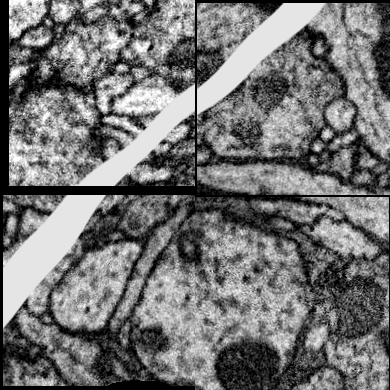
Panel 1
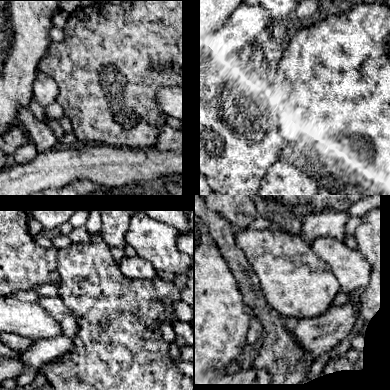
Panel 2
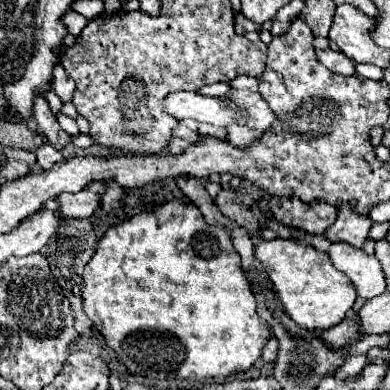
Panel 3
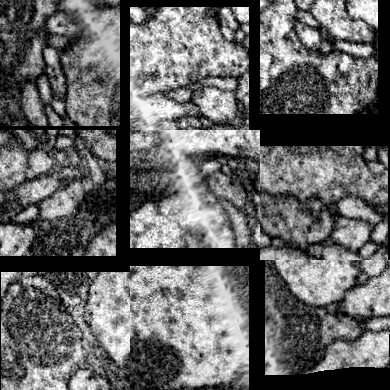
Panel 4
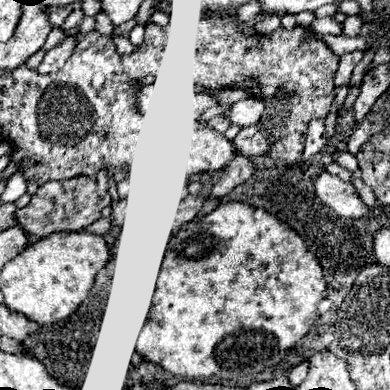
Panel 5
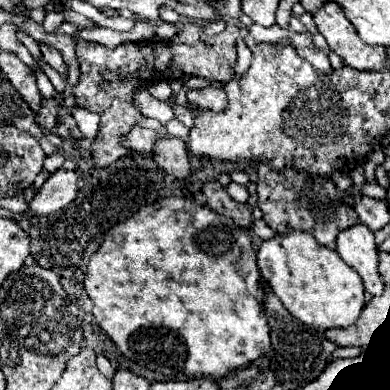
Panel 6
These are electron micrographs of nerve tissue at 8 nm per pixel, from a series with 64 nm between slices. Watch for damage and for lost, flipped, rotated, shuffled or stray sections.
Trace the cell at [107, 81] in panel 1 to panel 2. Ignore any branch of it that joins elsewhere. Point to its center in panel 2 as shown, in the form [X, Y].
[69, 320]

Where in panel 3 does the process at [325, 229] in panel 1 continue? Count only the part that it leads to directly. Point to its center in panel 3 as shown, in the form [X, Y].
[30, 238]

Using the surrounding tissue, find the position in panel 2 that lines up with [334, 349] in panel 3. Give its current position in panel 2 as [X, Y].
[317, 338]

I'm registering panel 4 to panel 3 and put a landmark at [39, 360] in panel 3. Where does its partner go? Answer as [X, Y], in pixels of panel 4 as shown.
[43, 379]

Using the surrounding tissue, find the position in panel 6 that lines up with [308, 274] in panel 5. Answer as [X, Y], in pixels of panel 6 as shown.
[100, 271]

